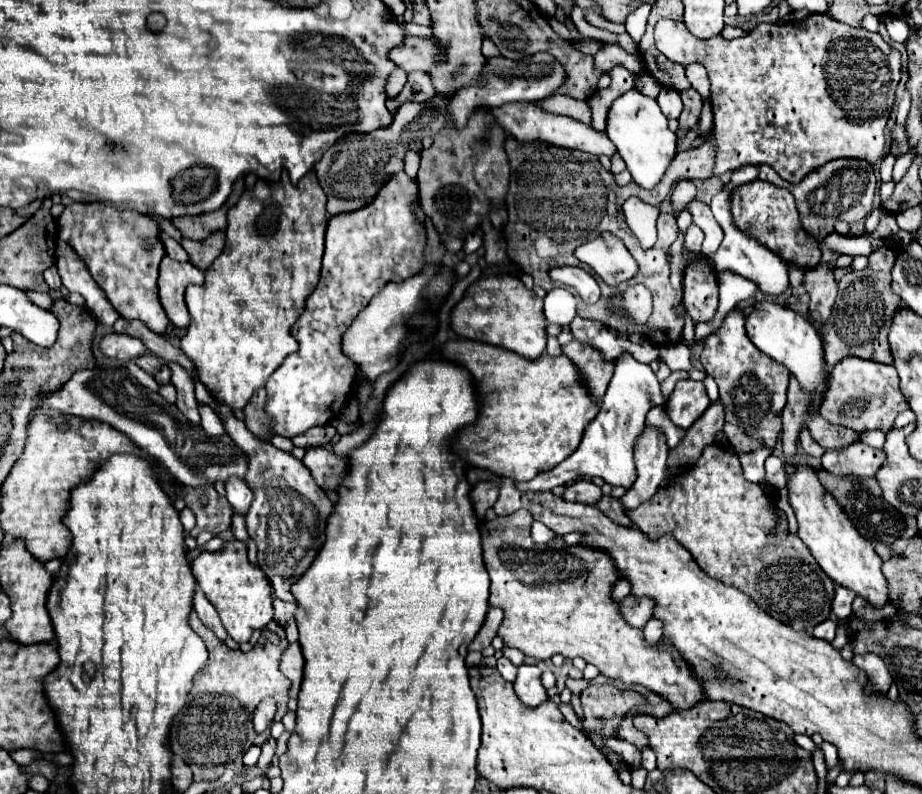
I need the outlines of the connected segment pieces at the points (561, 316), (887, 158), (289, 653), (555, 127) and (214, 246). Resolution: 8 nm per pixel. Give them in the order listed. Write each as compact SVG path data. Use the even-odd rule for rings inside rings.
M552 289L544 299L544 315L548 323L570 325L576 317L576 299L568 289Z
M890 149L890 151L884 155L882 163L880 163L880 175L882 175L882 181L884 181L884 183L892 179L892 167L894 167L894 161L896 161L896 153Z
M288 643L288 647L284 649L284 655L280 659L280 671L292 683L292 687L290 687L290 707L294 709L294 701L298 697L300 683L302 683L302 671L304 671L304 657L302 657L302 649L300 649L298 643Z
M506 103L502 107L494 107L492 113L494 113L498 125L506 133L510 133L512 137L516 137L518 141L524 141L524 143L542 141L542 143L552 143L552 145L566 147L566 149L578 149L578 151L586 151L592 155L608 155L608 157L612 157L616 153L614 143L608 139L606 133L598 133L590 125L564 117L564 115L550 115L550 113L542 111L540 107L536 107L534 103Z
M224 231L212 233L210 237L206 237L204 241L192 241L192 239L182 239L180 245L186 249L186 253L190 255L190 263L202 271L206 271L212 261L222 253L224 249Z

